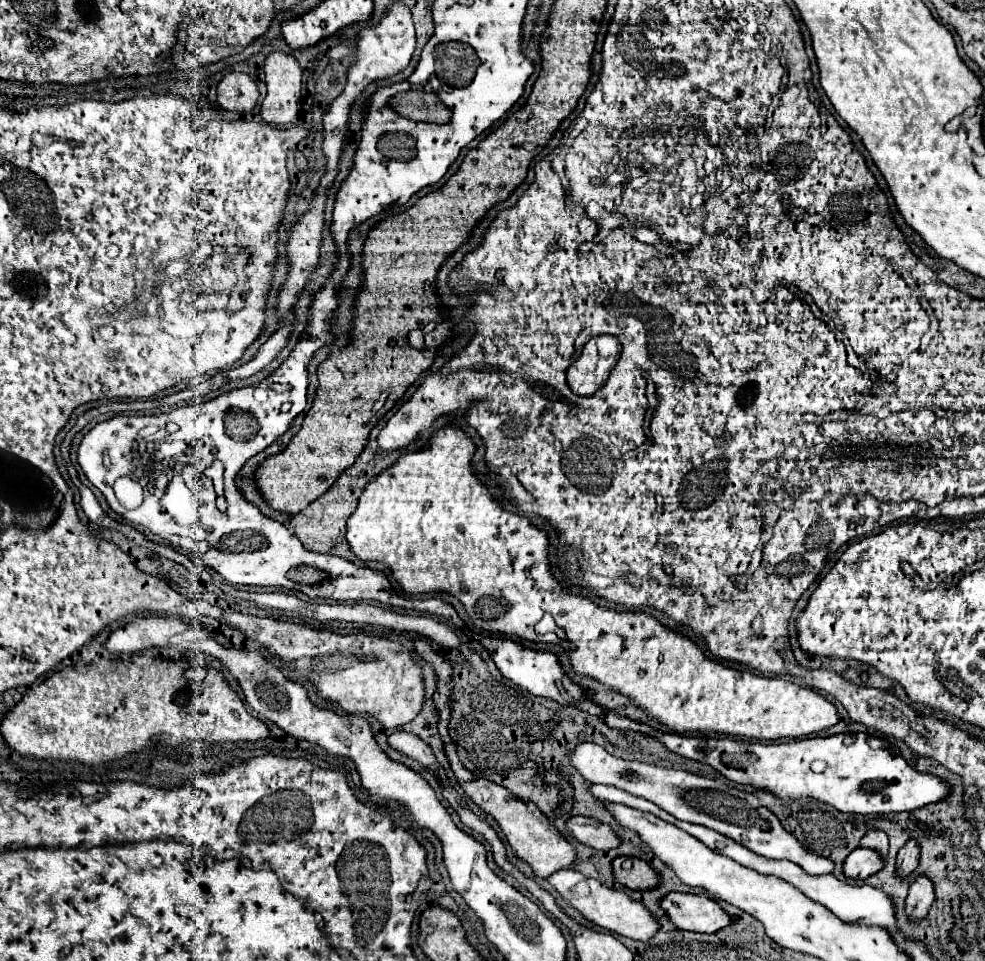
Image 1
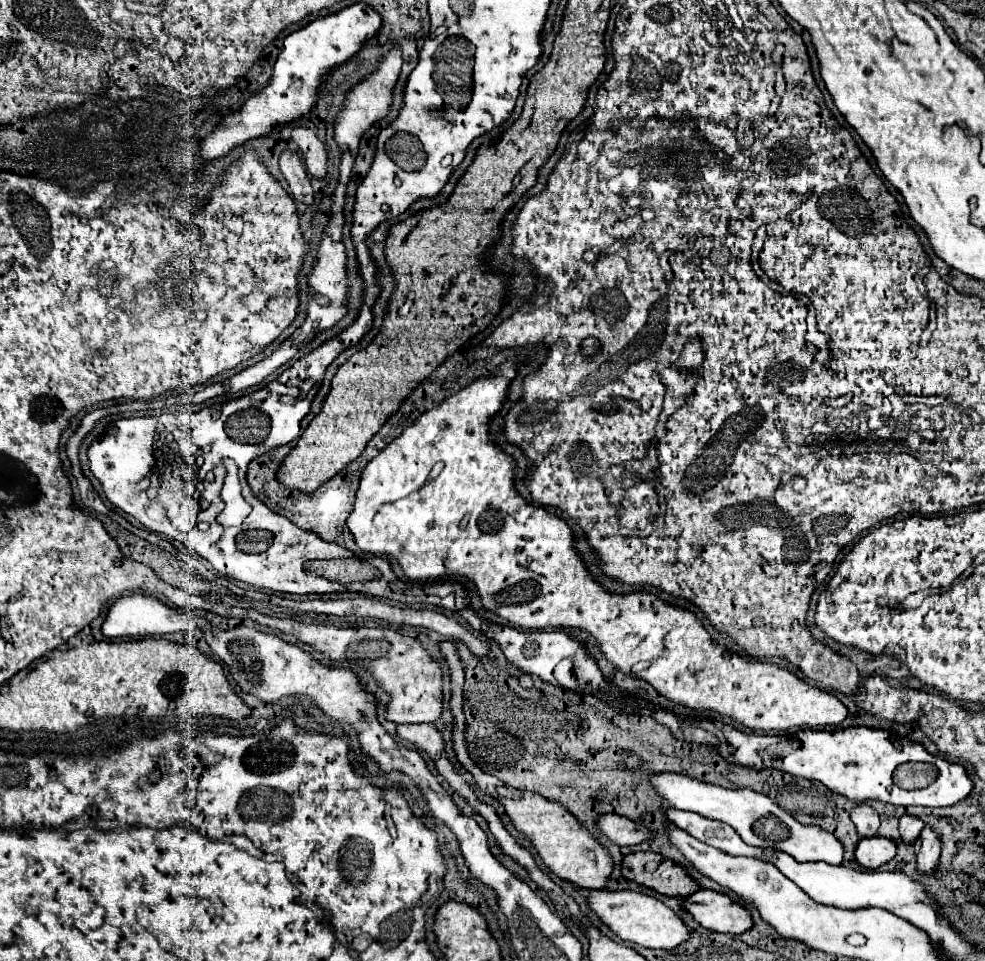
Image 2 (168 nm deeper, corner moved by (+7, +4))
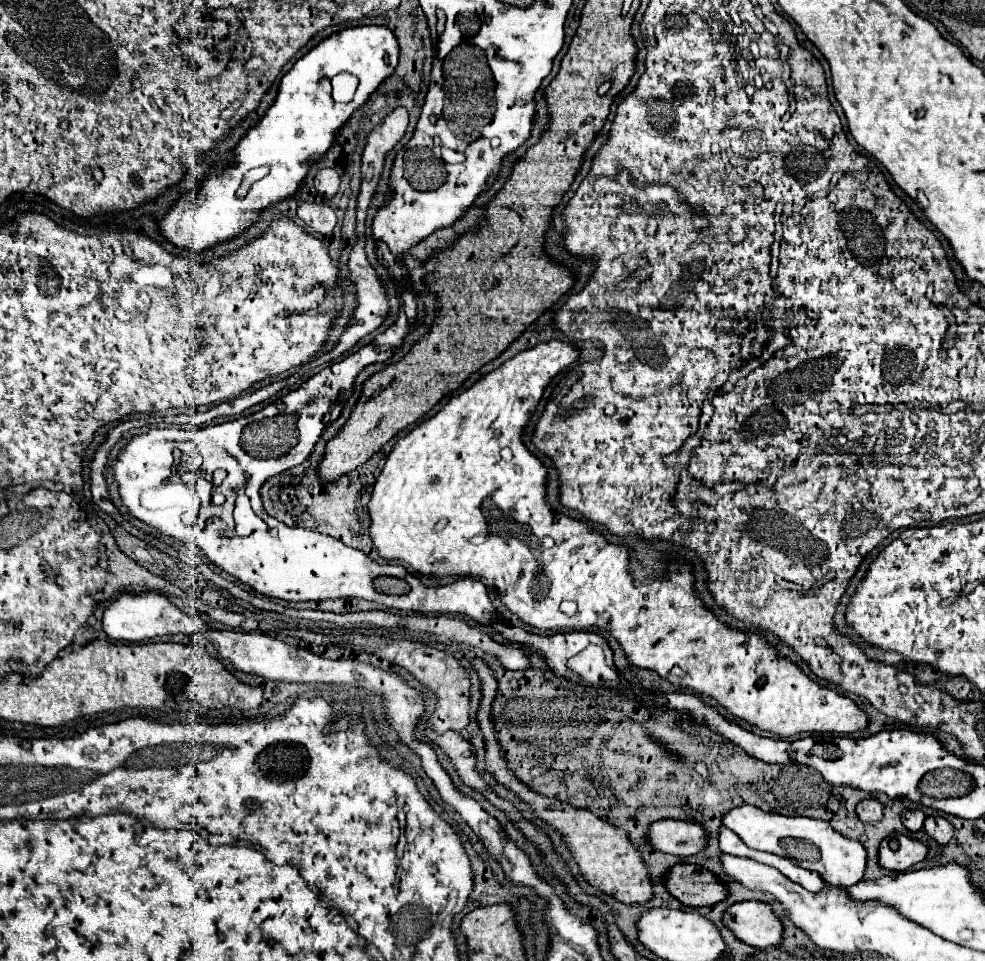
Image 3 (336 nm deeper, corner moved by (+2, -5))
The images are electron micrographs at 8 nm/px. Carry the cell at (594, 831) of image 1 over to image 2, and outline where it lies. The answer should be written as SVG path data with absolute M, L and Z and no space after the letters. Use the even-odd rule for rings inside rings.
M600 815L596 819L596 829L620 847L636 845L650 837L650 831L642 823L630 821L620 815Z

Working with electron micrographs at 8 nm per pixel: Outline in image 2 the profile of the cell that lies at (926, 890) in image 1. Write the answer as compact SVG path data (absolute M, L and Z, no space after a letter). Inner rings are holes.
M924 827L920 837L914 843L914 849L916 849L916 859L918 859L916 869L922 875L934 875L934 867L940 857L940 837L930 827Z

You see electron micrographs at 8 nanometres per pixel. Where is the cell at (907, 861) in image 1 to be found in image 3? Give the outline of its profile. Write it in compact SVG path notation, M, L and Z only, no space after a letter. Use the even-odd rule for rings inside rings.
M905 810L901 814L901 820L903 824L911 830L911 832L919 832L923 828L923 822L925 822L925 814L921 810Z

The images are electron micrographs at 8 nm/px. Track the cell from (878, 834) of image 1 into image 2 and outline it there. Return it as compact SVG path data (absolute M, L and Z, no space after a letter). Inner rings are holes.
M858 805L856 809L852 809L850 817L852 817L852 823L856 825L856 831L860 837L874 837L876 835L876 831L880 827L880 819L874 809L870 809L868 805Z

